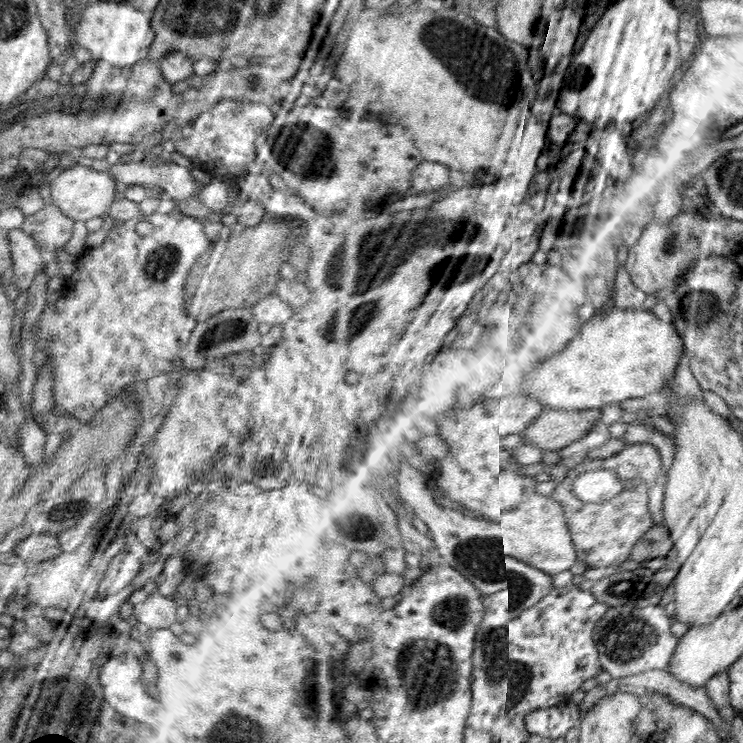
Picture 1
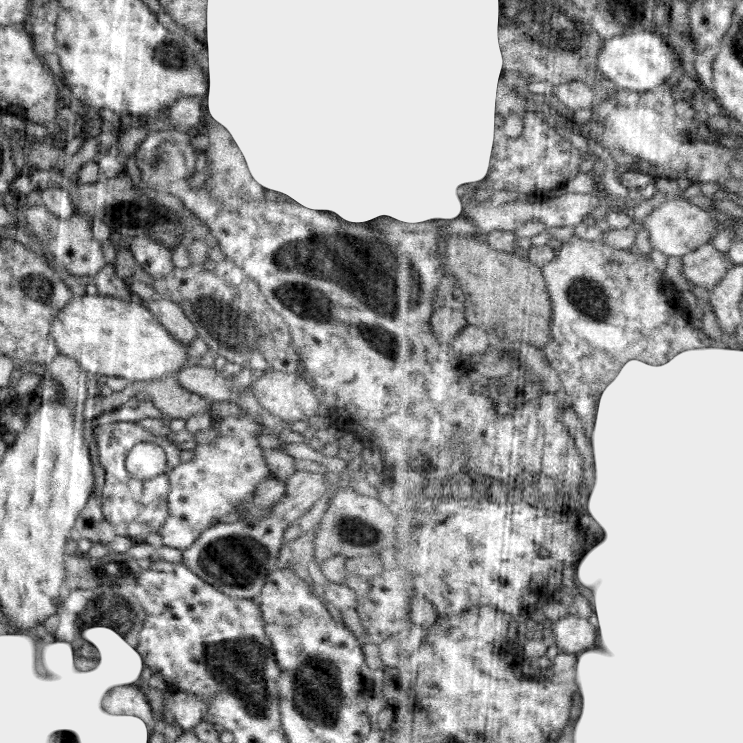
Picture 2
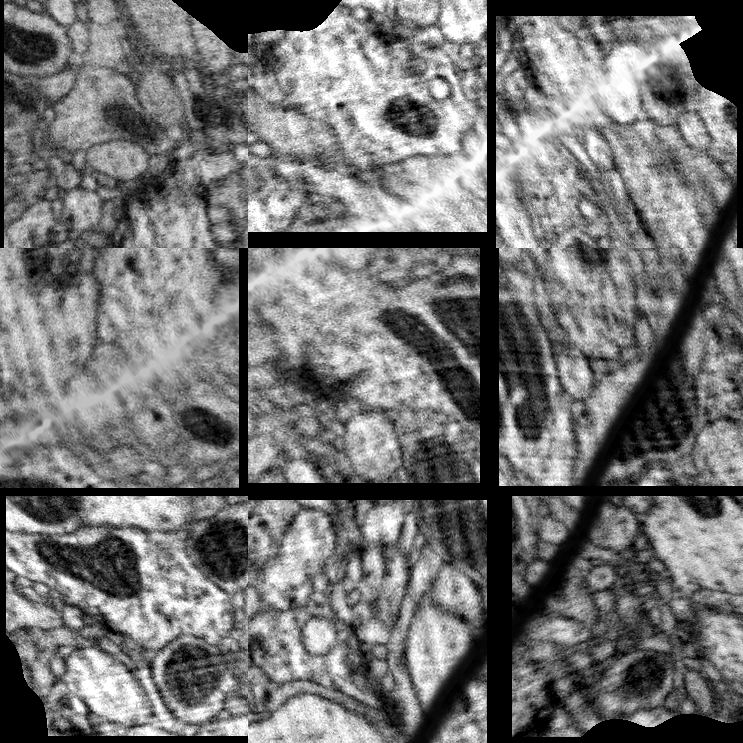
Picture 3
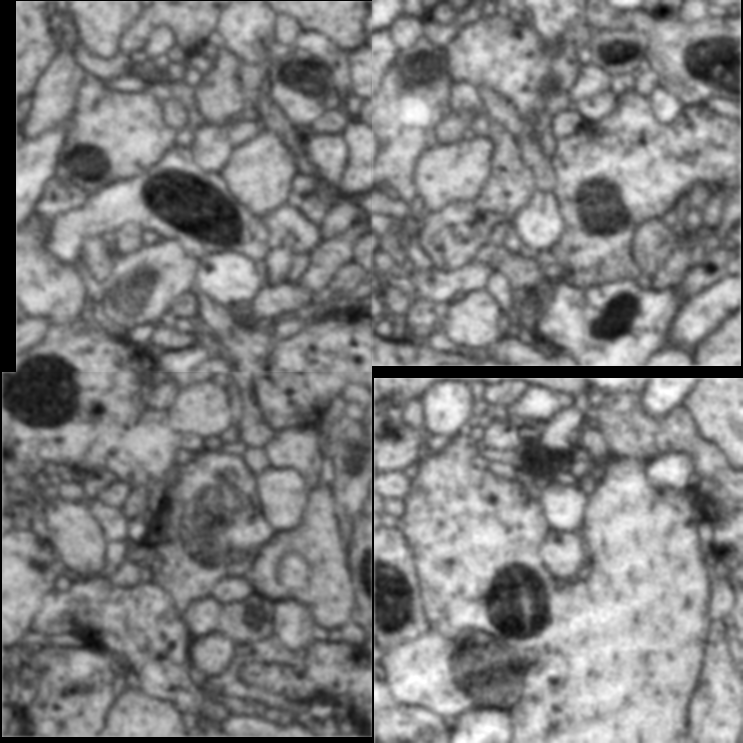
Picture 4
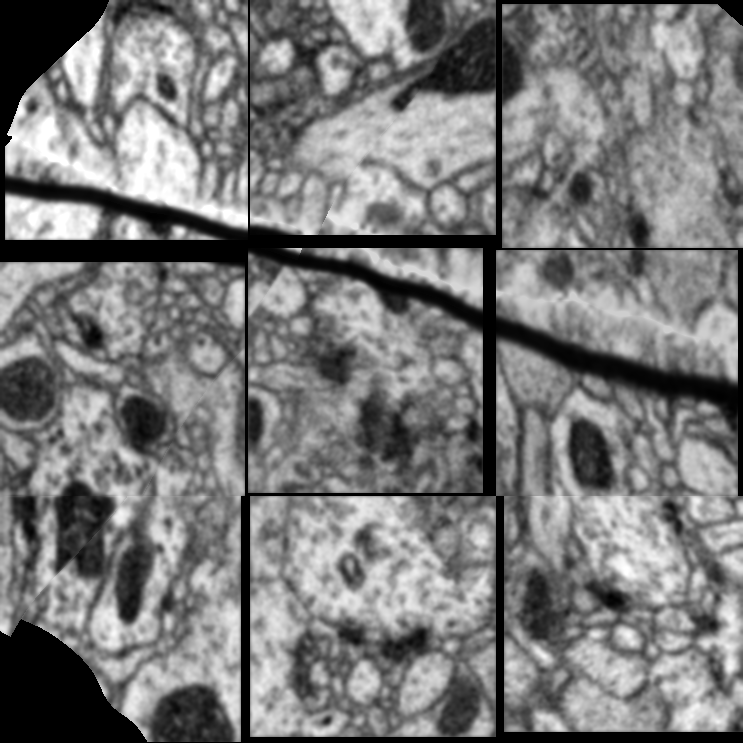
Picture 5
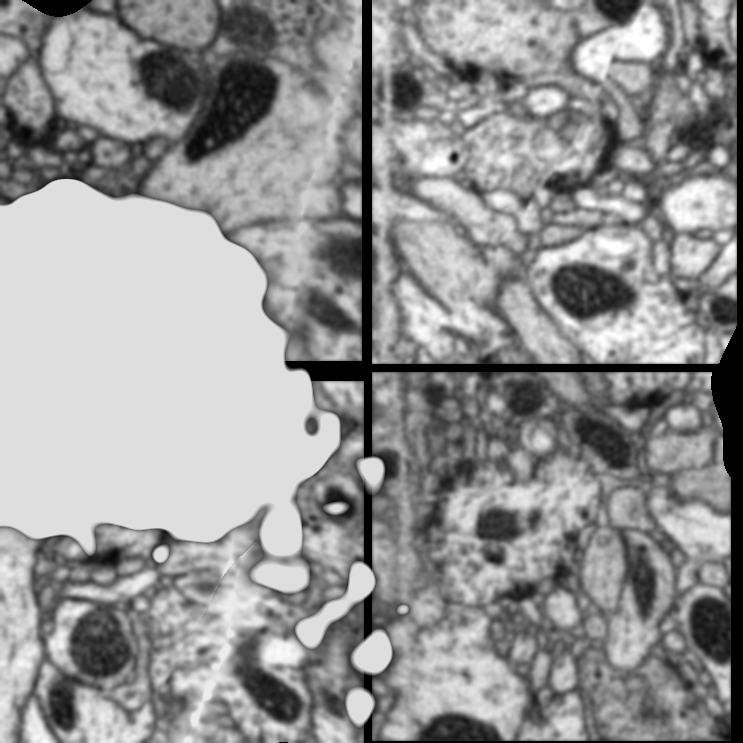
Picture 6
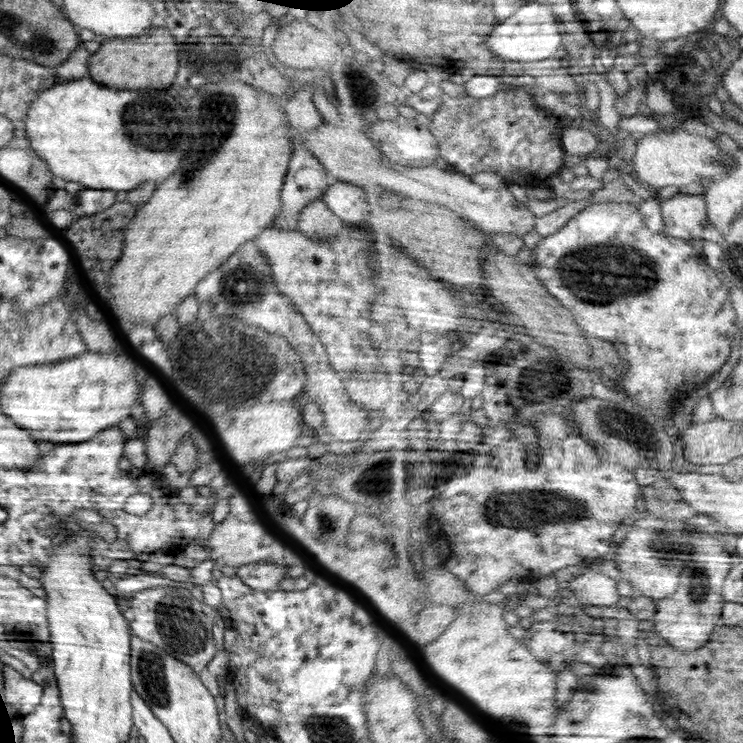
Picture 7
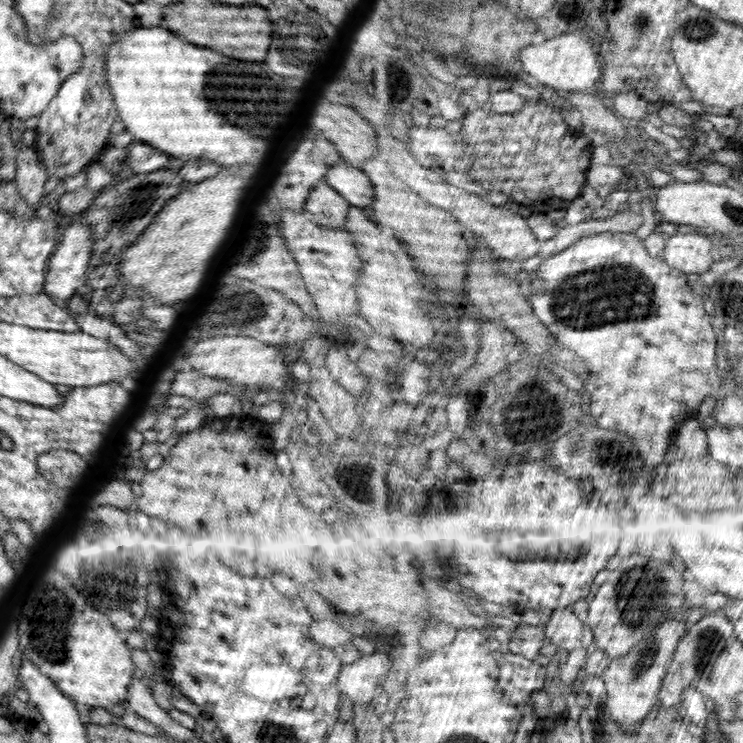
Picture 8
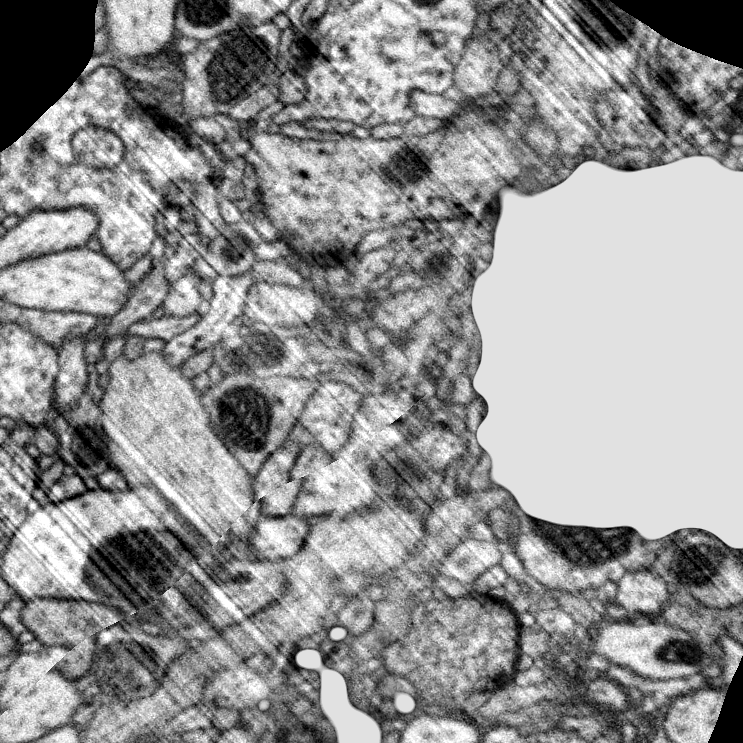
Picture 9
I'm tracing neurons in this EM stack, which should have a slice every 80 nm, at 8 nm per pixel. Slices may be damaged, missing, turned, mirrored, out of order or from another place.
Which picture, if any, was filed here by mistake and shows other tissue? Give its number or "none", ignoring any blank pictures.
4

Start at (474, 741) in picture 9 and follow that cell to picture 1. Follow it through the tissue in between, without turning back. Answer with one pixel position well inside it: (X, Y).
(115, 34)

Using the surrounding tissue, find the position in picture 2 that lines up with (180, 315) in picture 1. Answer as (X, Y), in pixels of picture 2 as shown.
(564, 342)

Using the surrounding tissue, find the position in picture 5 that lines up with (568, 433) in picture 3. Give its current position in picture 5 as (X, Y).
(402, 178)

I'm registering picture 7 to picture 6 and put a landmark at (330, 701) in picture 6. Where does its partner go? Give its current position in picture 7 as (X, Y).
(376, 710)

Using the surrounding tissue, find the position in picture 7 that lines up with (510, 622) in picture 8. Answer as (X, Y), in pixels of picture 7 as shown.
(522, 591)

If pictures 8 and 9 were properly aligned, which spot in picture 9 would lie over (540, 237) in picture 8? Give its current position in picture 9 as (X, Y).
(494, 570)

